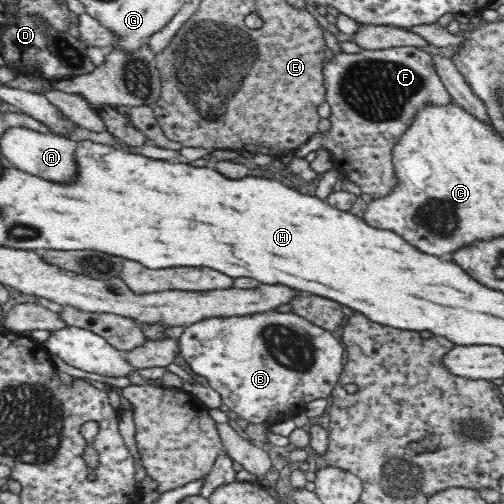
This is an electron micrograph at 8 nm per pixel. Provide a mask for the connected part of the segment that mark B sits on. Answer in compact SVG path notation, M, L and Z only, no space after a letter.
M293 311L206 318L186 326L176 341L188 366L206 378L230 410L257 427L292 419L308 402L326 399L344 366L340 340Z

